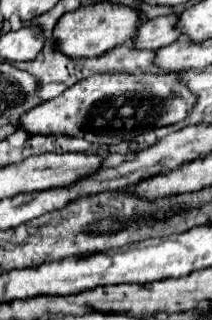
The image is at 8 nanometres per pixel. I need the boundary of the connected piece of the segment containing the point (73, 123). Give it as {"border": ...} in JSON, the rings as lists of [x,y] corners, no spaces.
{"border":[[[95,74],[67,88],[61,96],[35,106],[29,114],[23,114],[19,128],[41,136],[71,134],[93,144],[131,140],[153,128],[179,122],[189,114],[195,96],[179,84],[177,76],[179,74],[145,74],[139,80],[139,74]]]}

